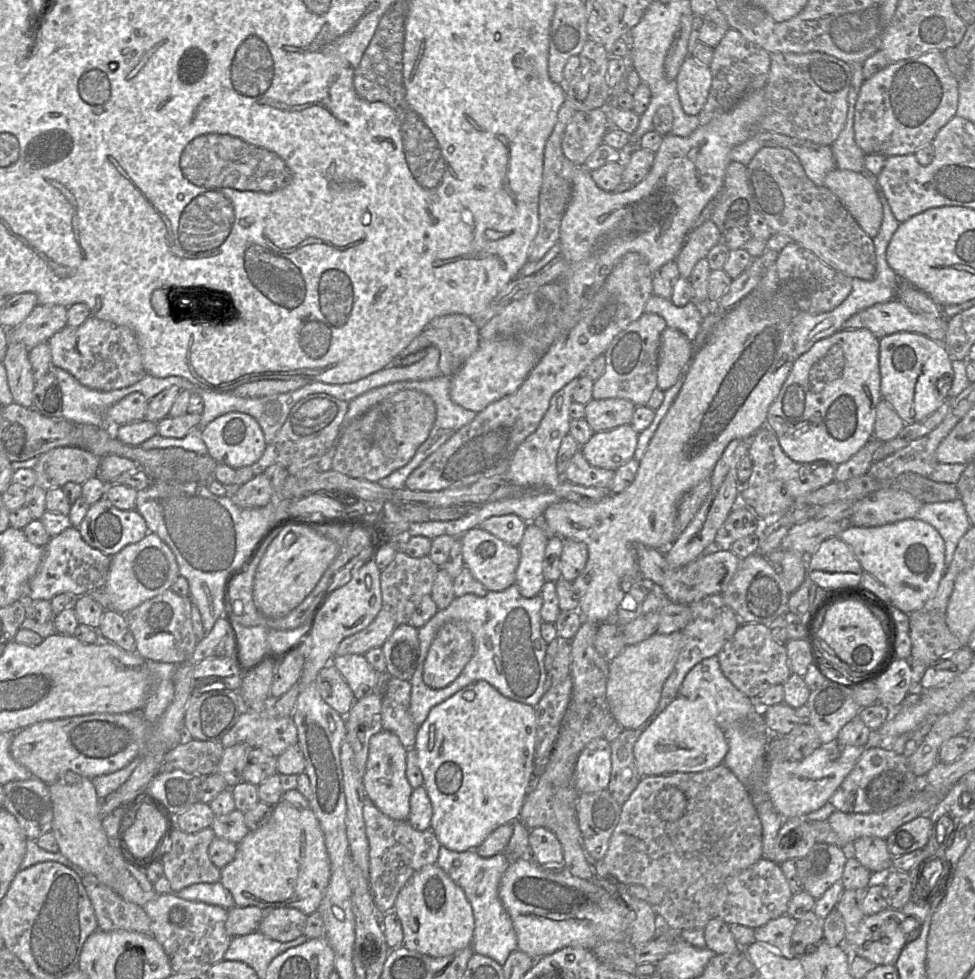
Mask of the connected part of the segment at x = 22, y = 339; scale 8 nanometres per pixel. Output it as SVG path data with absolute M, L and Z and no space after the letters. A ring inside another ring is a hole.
M37 305L29 316L8 332L9 342L23 343L30 351L67 326L68 308L62 305Z

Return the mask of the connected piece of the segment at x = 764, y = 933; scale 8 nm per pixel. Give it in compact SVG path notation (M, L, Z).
M787 914L772 919L765 925L754 929L755 941L774 946L777 949L776 952L779 952L783 957L793 959L797 956L792 950L791 936L797 922Z

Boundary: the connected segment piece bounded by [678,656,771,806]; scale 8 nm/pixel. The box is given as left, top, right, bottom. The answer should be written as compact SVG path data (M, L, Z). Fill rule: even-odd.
M717 656L706 658L696 664L683 679L678 695L697 703L705 703L718 726L724 732L729 749L722 762L746 787L756 806L768 800L764 788L767 771L766 745L771 737L751 737L744 731L743 718L754 709L755 700L740 692L723 674Z

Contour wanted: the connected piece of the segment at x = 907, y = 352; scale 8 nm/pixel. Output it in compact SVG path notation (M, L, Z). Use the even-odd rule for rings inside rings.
M897 332L879 338L880 393L904 424L924 420L947 399L953 370L942 343L922 334Z

